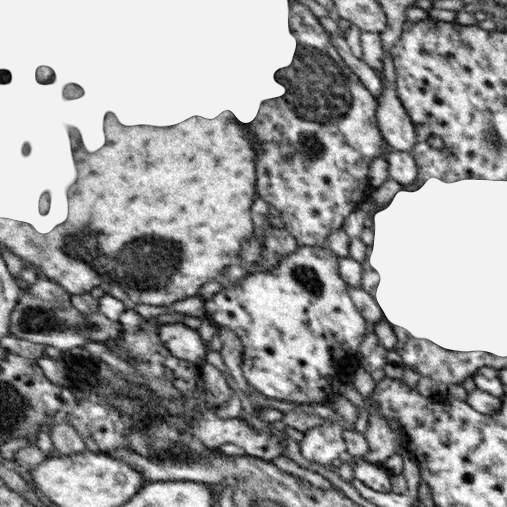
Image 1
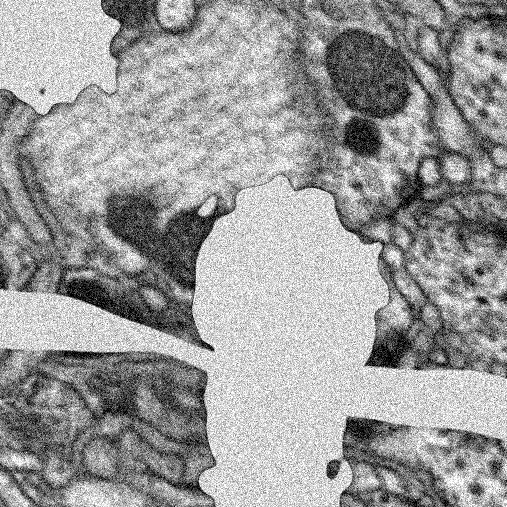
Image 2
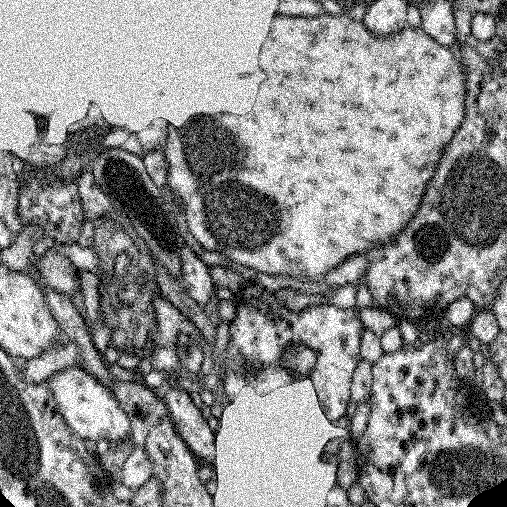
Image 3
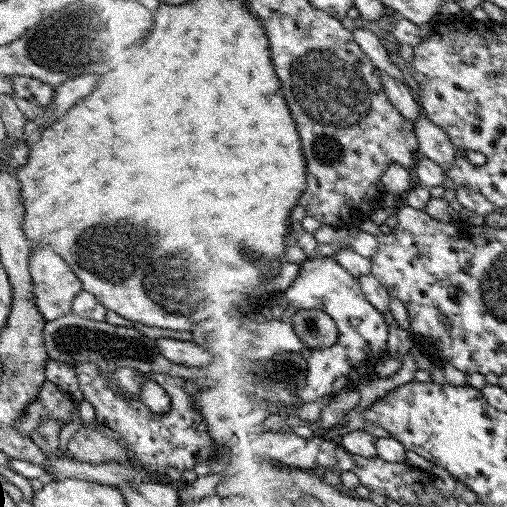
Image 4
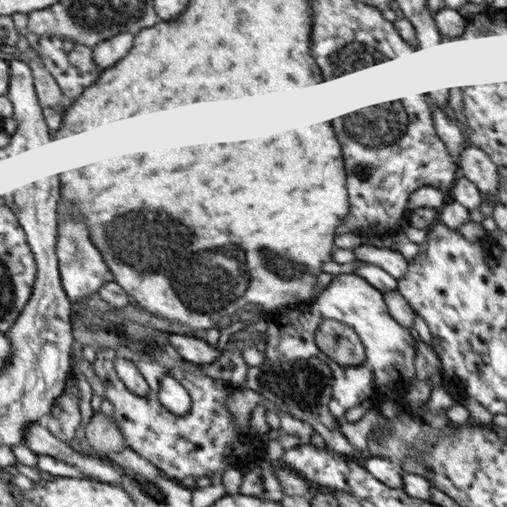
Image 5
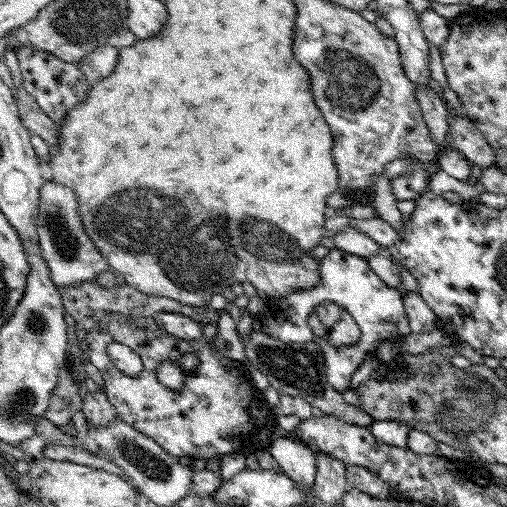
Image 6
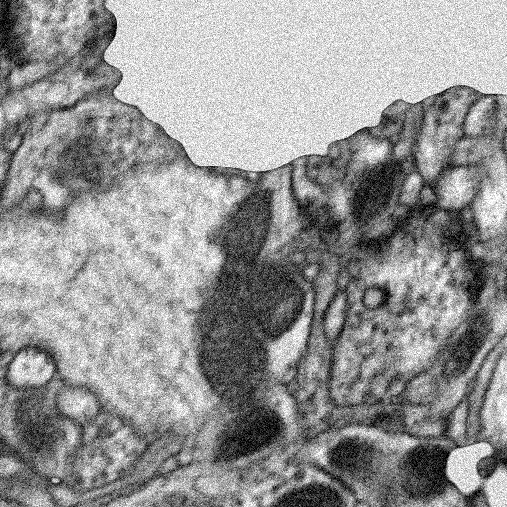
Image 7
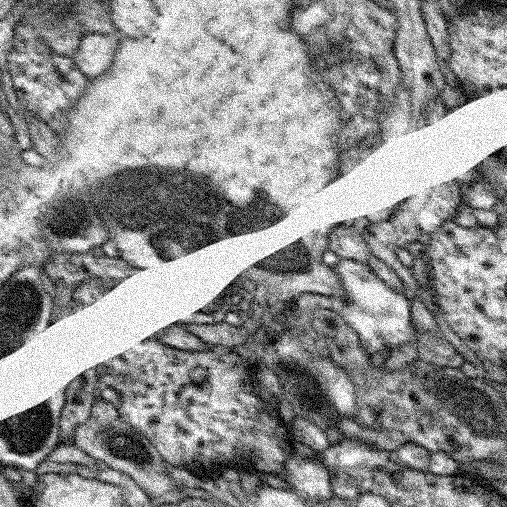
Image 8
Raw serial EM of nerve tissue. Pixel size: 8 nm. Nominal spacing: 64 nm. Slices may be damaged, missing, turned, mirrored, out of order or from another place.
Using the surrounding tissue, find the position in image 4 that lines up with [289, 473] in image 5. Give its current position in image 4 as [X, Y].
[267, 459]

